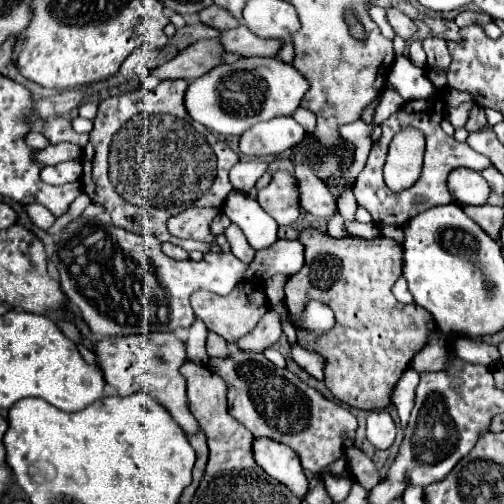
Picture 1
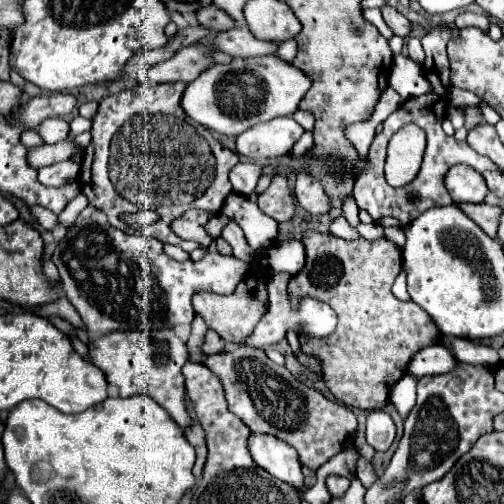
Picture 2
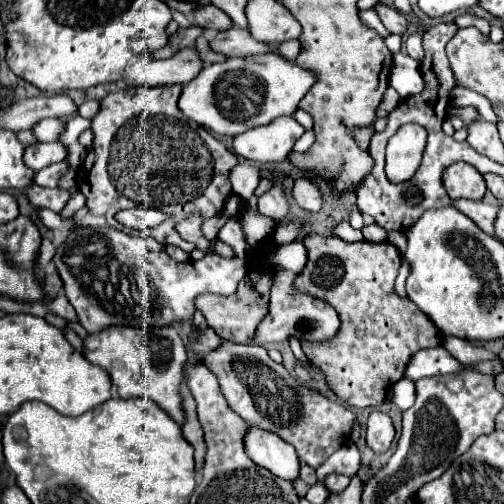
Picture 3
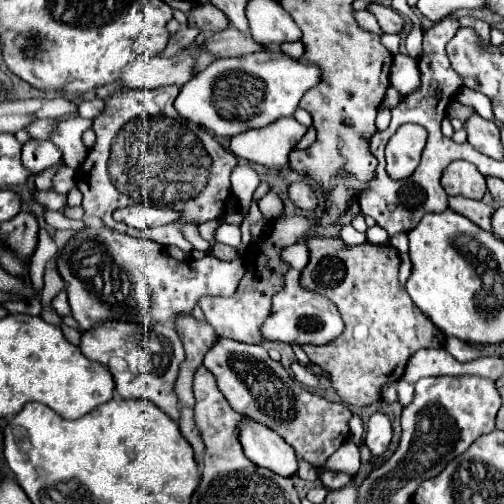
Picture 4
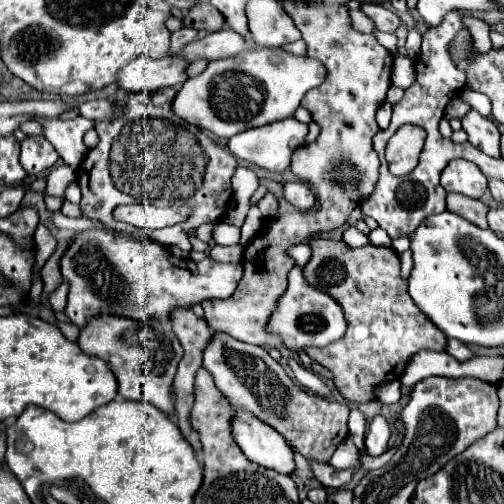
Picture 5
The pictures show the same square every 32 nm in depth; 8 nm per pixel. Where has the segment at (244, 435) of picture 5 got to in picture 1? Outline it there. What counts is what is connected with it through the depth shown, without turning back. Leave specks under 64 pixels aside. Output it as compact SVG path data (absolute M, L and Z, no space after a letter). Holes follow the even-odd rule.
M254 438L252 440L252 454L258 466L262 466L272 478L286 484L298 498L304 498L308 490L306 476L302 472L300 460L292 448L280 444L276 440Z

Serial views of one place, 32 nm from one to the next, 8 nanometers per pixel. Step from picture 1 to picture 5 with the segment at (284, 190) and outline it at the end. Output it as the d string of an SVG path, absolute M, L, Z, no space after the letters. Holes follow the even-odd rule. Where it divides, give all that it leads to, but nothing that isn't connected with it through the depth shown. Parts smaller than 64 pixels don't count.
M269 192L258 202L257 206L263 218L271 218L275 216L278 211L278 202L276 202L276 198L272 196L272 193Z

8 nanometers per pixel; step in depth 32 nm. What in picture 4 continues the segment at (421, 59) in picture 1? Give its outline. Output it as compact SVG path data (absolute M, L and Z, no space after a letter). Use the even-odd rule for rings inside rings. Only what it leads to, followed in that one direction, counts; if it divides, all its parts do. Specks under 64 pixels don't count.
M414 26L406 38L406 50L408 56L412 58L420 58L422 56L422 30L418 26Z

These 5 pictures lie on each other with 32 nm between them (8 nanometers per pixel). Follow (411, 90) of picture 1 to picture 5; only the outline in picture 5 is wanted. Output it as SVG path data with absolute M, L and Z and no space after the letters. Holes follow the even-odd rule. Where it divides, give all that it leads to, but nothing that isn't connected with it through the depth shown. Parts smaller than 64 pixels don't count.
M394 58L392 84L406 90L412 82L414 82L414 62L410 58Z

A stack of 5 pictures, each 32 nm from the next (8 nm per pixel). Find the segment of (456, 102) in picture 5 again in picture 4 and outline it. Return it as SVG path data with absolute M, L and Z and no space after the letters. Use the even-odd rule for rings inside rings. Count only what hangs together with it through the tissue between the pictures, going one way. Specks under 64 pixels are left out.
M452 100L450 106L448 106L448 112L446 112L446 118L458 118L458 120L464 122L464 118L470 116L472 112L474 112L472 108L468 108L464 104L456 104L456 100Z

